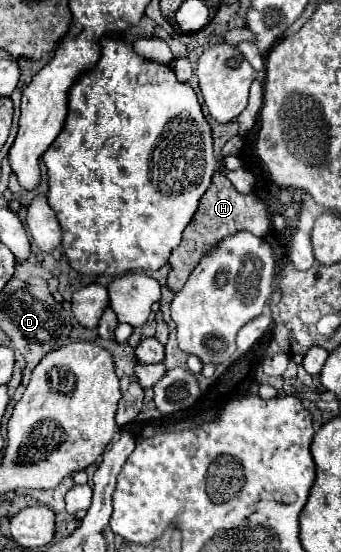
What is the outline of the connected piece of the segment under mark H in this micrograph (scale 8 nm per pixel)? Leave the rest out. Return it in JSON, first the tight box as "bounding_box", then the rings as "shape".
{"bounding_box":[167,174,269,292],"shape":[[[215,174],[209,190],[203,194],[197,214],[195,218],[189,222],[187,226],[187,234],[183,238],[183,242],[171,252],[169,256],[169,276],[167,276],[167,286],[177,292],[181,290],[181,286],[185,284],[185,280],[189,278],[191,270],[199,264],[199,258],[219,240],[225,238],[231,232],[239,232],[239,230],[247,230],[253,232],[255,236],[263,236],[269,230],[269,216],[267,216],[267,208],[265,204],[255,196],[255,194],[241,194],[233,188],[233,184],[221,176]]]}

